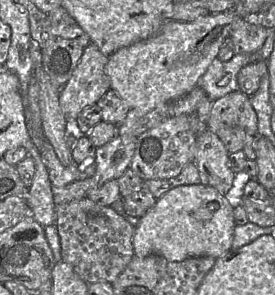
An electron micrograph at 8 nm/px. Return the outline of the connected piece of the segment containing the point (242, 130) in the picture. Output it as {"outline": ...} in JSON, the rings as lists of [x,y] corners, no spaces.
{"outline":[[[238,90],[213,101],[208,129],[219,137],[229,153],[242,150],[248,139],[258,136],[251,97]]]}

